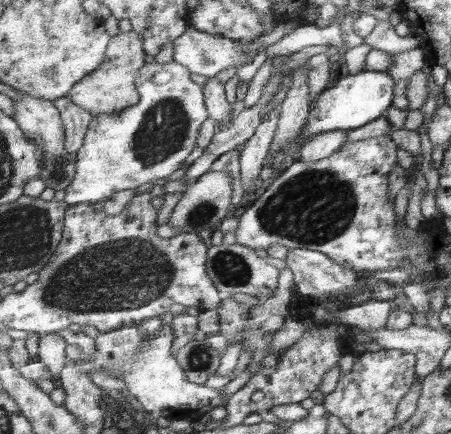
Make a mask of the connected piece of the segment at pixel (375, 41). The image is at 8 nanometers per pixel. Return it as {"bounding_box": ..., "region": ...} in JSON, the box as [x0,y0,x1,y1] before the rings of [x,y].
{"bounding_box":[364,20,421,55],"region":[[[389,20],[379,21],[373,33],[368,35],[364,41],[372,50],[380,50],[389,55],[397,55],[397,53],[405,53],[405,51],[419,48],[421,42],[417,37],[400,37],[397,35],[395,26],[391,25]]]}

